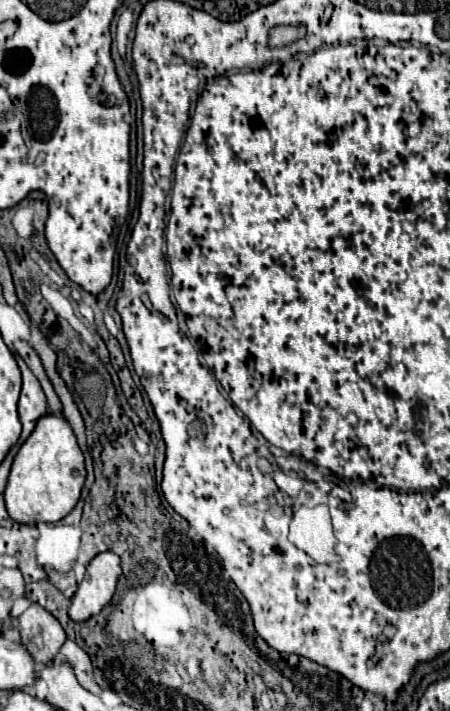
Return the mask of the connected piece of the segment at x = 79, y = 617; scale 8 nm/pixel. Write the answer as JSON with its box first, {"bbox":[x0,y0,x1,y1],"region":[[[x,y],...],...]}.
{"bbox":[69,551,121,621],"region":[[[103,551],[91,559],[85,577],[79,583],[69,607],[73,621],[85,621],[97,615],[113,597],[121,575],[121,559],[115,553]]]}

